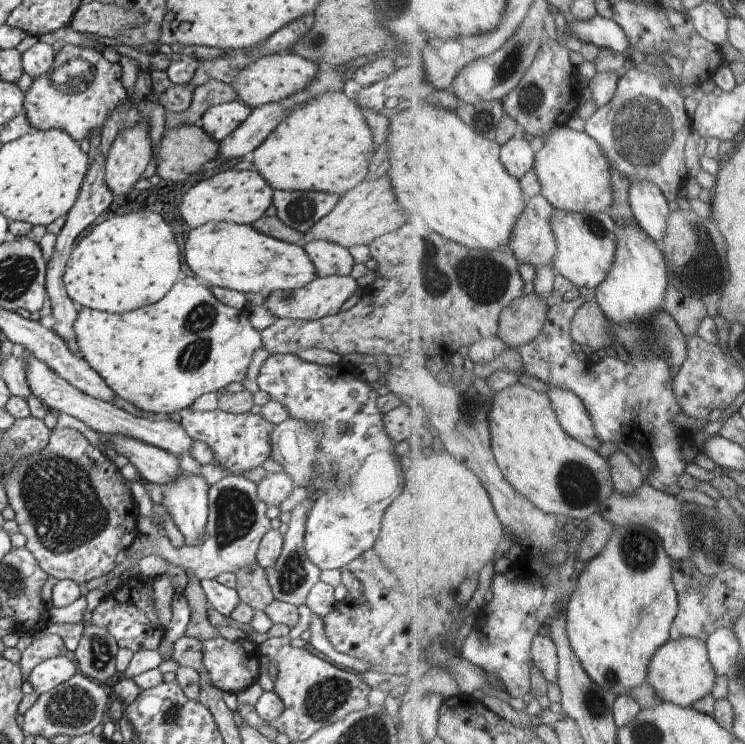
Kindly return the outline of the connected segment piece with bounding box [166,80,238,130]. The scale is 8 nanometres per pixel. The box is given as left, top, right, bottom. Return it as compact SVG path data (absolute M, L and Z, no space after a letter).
M208 80L206 84L198 85L193 94L191 105L181 113L168 114L166 112L166 128L180 128L182 124L199 124L204 113L212 106L238 99L233 85Z

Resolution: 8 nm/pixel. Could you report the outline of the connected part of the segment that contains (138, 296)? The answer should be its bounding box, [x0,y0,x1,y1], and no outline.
[63,211,182,313]

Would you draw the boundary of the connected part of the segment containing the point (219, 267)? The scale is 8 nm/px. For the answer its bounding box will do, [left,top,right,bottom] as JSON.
[184,221,317,296]

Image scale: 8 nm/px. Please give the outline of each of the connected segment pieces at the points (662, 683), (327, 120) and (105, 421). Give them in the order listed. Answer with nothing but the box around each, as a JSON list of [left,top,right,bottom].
[[648,637,718,706],[250,90,374,195],[24,352,193,457]]

